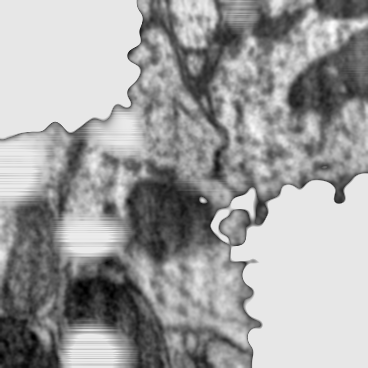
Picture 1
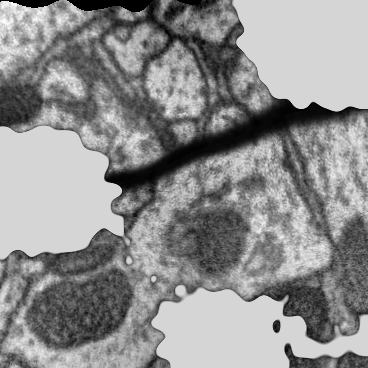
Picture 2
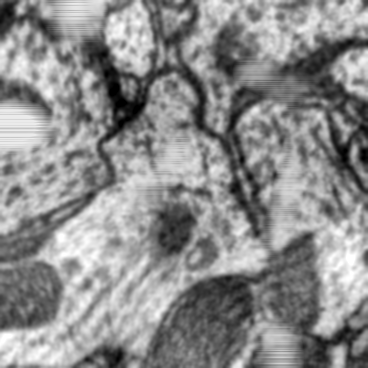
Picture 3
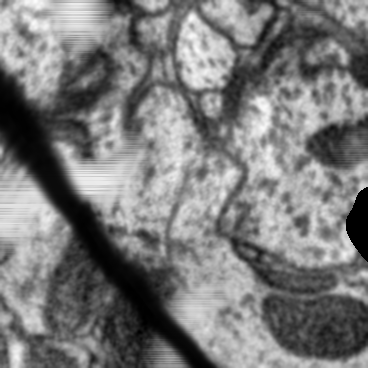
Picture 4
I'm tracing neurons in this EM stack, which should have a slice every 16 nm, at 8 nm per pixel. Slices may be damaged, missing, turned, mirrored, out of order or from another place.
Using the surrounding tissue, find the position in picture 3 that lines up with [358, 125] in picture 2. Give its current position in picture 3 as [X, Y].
[317, 155]

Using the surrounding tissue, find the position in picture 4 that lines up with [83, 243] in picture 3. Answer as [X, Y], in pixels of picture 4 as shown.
[236, 286]

